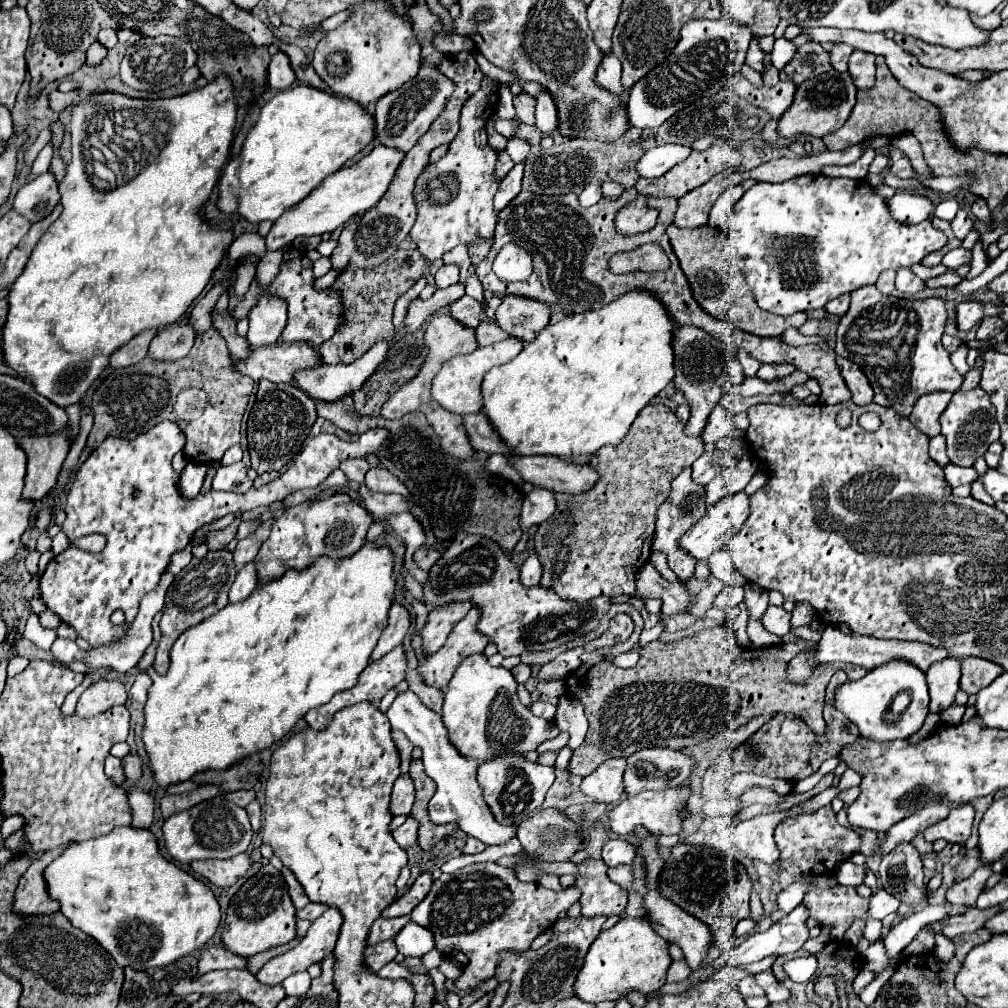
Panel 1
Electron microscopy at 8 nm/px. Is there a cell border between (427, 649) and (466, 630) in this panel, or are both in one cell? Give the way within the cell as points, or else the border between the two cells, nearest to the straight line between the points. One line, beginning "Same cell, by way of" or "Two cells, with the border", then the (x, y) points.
Two cells, with the border (427, 657), (432, 657), (432, 654), (435, 654), (444, 646), (456, 624), (459, 624), (462, 618), (474, 608)

